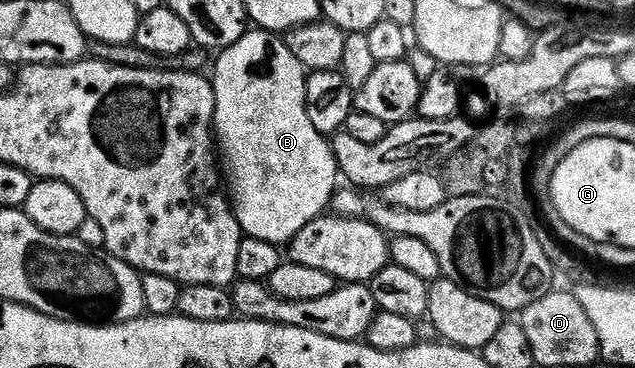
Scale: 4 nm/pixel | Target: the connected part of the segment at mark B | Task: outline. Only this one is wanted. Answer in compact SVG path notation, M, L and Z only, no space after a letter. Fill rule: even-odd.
M252 28L237 43L214 58L215 123L213 136L221 154L221 173L229 190L235 218L246 236L283 247L313 219L324 216L341 181L332 142L313 127L307 110L308 70L297 63L293 51L278 33Z

